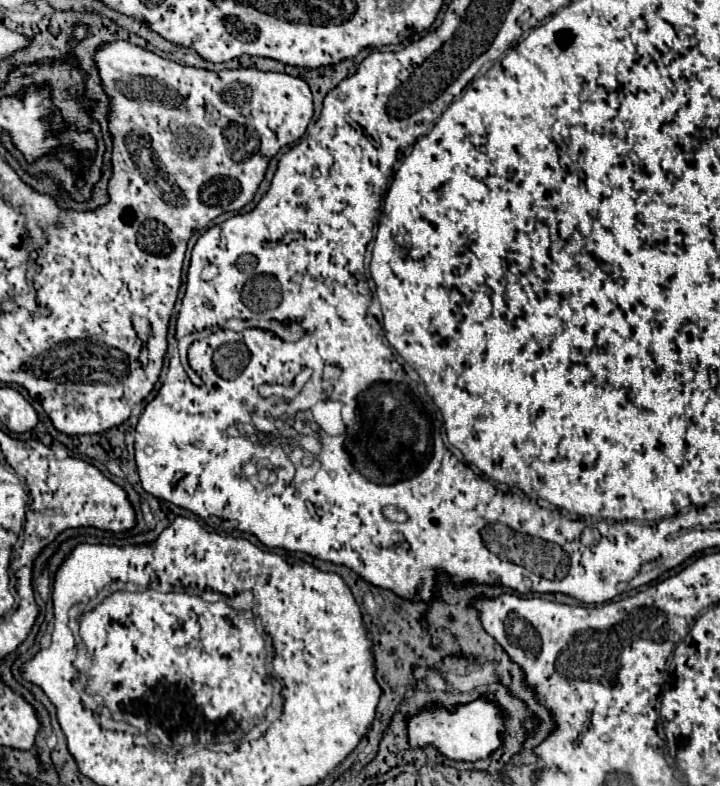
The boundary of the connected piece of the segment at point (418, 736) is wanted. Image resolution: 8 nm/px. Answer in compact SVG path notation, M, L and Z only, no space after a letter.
M486 698L474 700L466 706L458 706L456 712L434 708L434 710L424 710L408 720L408 736L412 746L434 744L444 756L468 762L476 762L480 758L490 756L502 744L500 738L502 730L504 730L504 718L498 706L494 702L488 702Z

